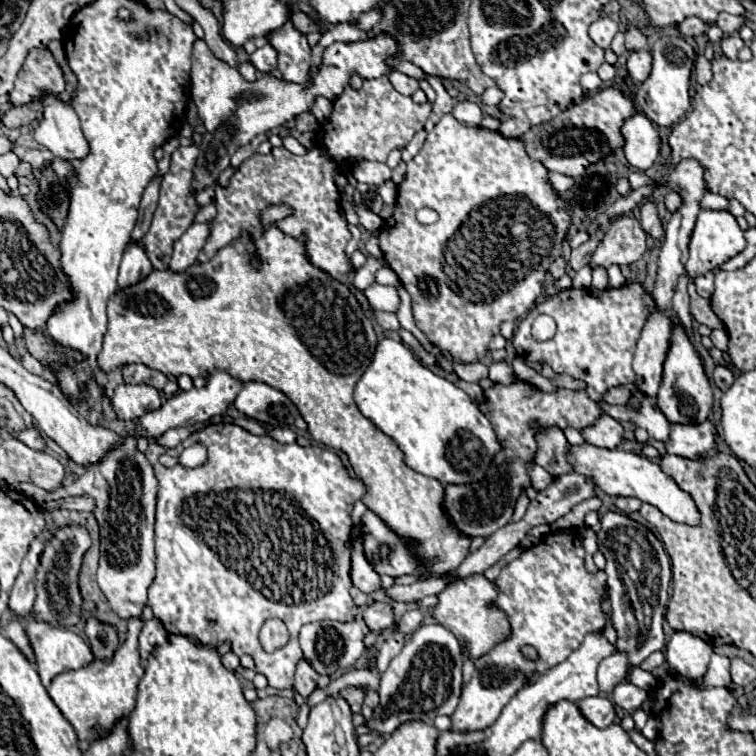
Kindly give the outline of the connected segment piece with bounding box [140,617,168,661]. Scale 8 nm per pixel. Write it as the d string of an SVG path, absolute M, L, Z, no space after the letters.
M152 617L148 621L144 621L144 627L142 627L142 633L140 633L140 657L142 661L150 655L152 647L154 645L160 645L166 641L166 629L162 627L162 621Z

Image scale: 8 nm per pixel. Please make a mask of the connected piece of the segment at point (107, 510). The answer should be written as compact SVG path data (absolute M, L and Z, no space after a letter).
M124 437L122 447L114 447L102 463L88 467L80 479L60 491L62 497L74 493L96 499L94 515L102 537L102 557L96 577L110 607L124 619L142 615L146 591L154 579L154 513L158 503L158 479L154 479L152 463L138 451L136 437Z

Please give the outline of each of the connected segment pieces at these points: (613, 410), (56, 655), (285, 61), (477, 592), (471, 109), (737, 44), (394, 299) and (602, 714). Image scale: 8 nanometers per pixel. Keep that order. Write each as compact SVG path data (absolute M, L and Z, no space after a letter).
M646 397L636 407L628 407L628 405L610 407L604 403L600 403L600 407L604 409L604 413L612 415L614 419L628 421L628 423L634 423L636 427L646 429L650 439L654 441L666 443L666 439L670 439L670 423L666 415L662 415L656 397Z
M26 617L26 629L24 631L26 631L26 635L30 639L30 645L32 645L32 651L36 655L36 667L38 667L38 675L40 675L44 687L50 685L54 675L58 675L62 671L70 671L70 669L80 669L80 667L94 661L92 651L84 643L84 639L78 637L76 633L72 633L66 627L54 627L50 623L36 621L34 617Z
M288 21L284 27L272 33L270 43L278 51L278 69L282 77L294 83L306 81L312 65L312 55L306 35L298 33Z
M472 575L468 579L458 579L450 583L446 591L438 595L434 617L438 619L440 625L452 631L458 639L466 639L470 643L470 649L466 653L470 653L470 657L474 659L488 653L498 641L510 635L510 625L504 613L500 609L488 607L494 597L496 597L496 589L488 579L484 579L484 575Z
M462 101L454 107L452 115L462 123L462 125L468 125L468 127L474 127L474 125L480 125L482 121L482 109L472 103L472 101Z
M730 35L730 37L724 37L720 41L720 45L722 45L722 51L724 51L724 57L738 59L738 51L744 47L744 41L738 35Z
M374 283L364 291L364 295L368 297L374 311L392 311L392 313L396 313L398 307L400 307L400 297L398 297L398 291L394 287Z
M600 695L598 697L586 697L586 699L580 699L576 705L582 711L582 715L598 729L612 725L612 721L616 717L614 705L610 703L608 697L600 697Z

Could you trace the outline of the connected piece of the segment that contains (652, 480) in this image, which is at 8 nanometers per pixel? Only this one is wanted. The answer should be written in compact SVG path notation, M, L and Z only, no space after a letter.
M586 443L582 447L572 447L568 453L568 461L572 463L576 473L592 477L594 483L612 497L616 495L636 497L644 503L658 507L668 519L674 519L674 523L682 523L690 527L698 527L700 523L700 515L698 515L698 507L694 499L686 495L686 491L682 491L678 483L674 483L674 479L670 479L670 475L666 475L646 455L636 455L630 451L618 451L618 449L610 451L610 449L600 449L600 447Z

